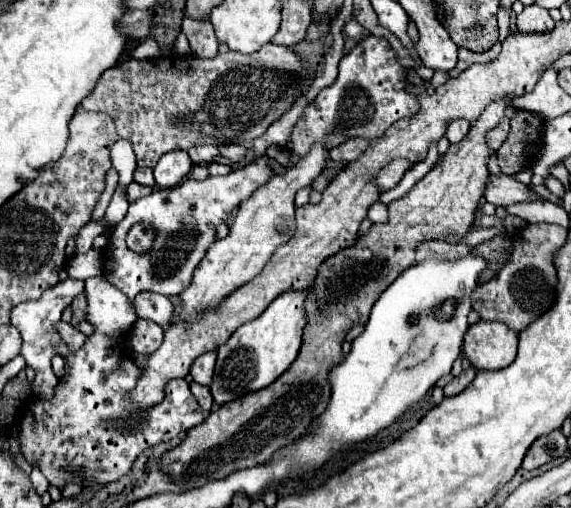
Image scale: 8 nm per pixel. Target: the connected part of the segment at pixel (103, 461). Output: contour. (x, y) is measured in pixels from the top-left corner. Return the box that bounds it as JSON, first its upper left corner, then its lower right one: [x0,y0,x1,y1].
[19,277,205,489]

